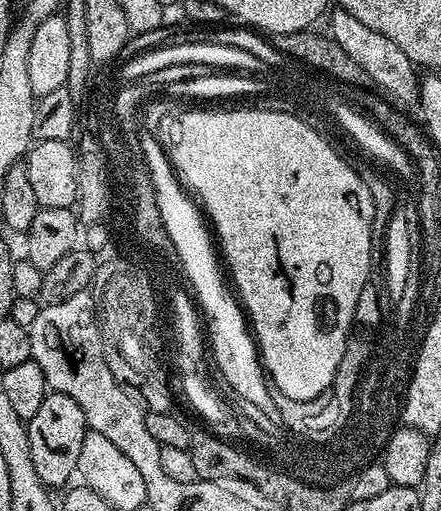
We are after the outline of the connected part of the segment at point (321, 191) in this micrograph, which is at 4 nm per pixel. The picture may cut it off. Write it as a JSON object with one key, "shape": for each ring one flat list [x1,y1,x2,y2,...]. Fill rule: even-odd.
{"shape":[[190,109,185,117,177,117,172,127,164,123,164,132,158,136,174,170,184,171,208,203,206,216,216,226,231,286,250,320,267,378,298,403,315,399,335,380,359,294,370,283,372,273,370,225,374,205,370,189,366,189,361,172,356,172,318,131,282,112]]}

